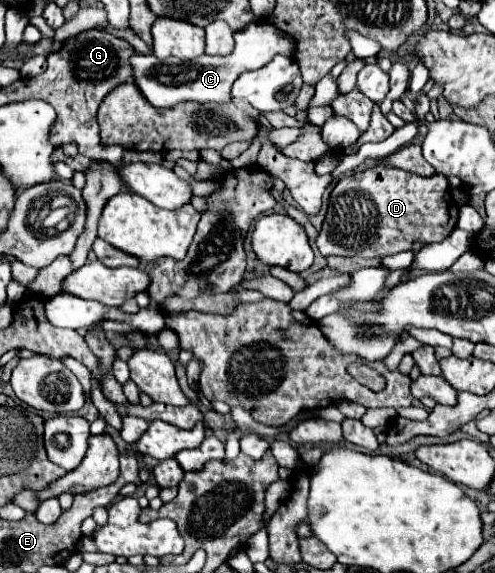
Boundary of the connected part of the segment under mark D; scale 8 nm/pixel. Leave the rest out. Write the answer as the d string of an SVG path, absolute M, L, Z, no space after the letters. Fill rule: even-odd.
M373 166L335 184L317 246L323 256L389 256L411 250L415 242L445 240L453 232L455 222L457 204L443 174L423 178L403 170Z

